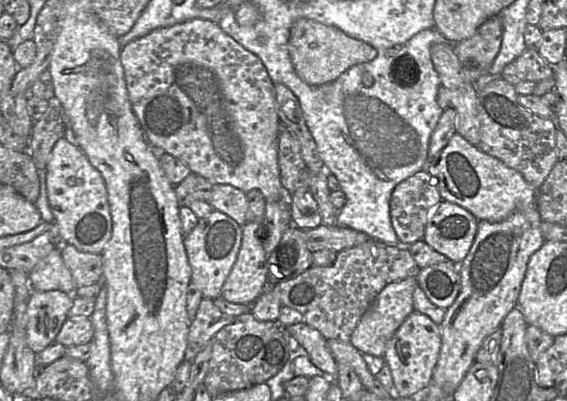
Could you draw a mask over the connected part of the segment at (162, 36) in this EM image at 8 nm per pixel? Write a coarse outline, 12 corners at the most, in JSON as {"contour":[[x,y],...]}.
{"contour":[[195,18],[121,49],[148,143],[285,197],[275,83]]}

